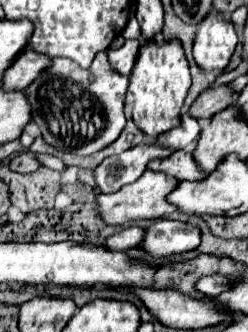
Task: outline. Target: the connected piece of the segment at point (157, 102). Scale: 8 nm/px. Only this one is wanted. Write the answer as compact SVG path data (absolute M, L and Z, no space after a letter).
M177 38L163 40L163 42L143 40L135 66L129 76L125 104L131 108L131 118L135 120L135 124L149 138L157 138L159 134L163 134L169 128L175 128L179 124L181 106L183 106L189 86L191 86L189 64L187 64L185 52L181 48L181 42Z

